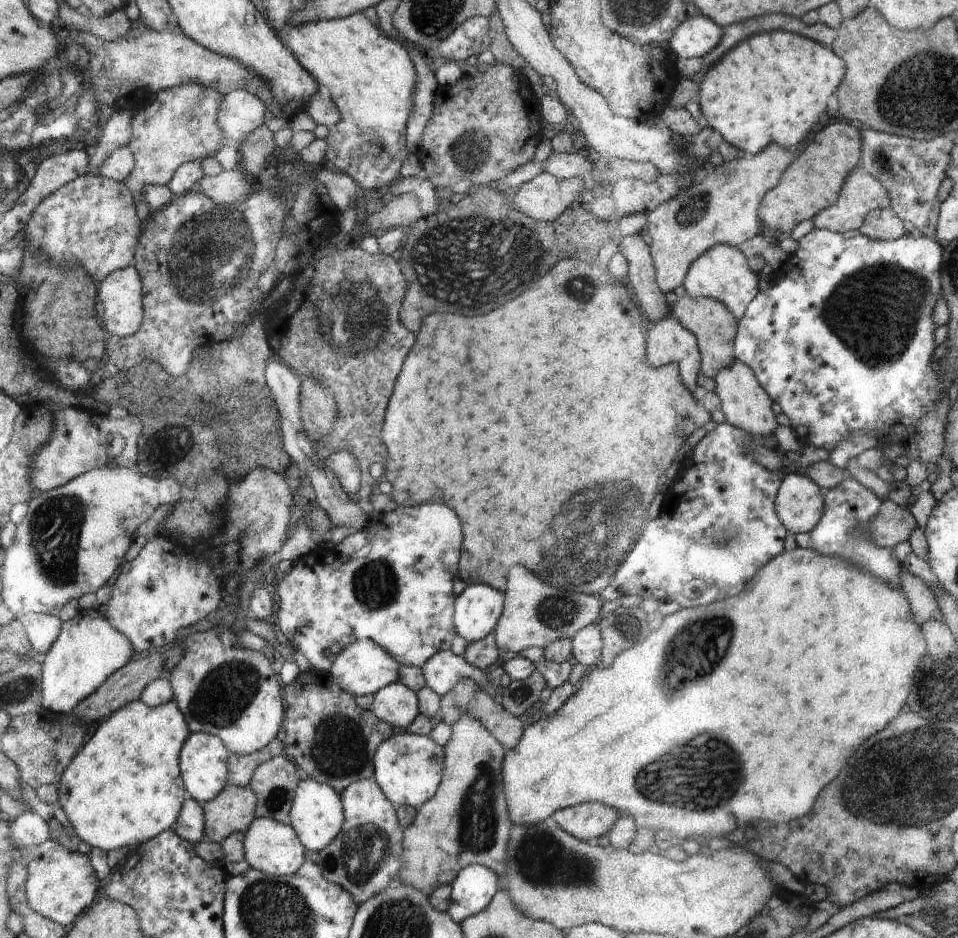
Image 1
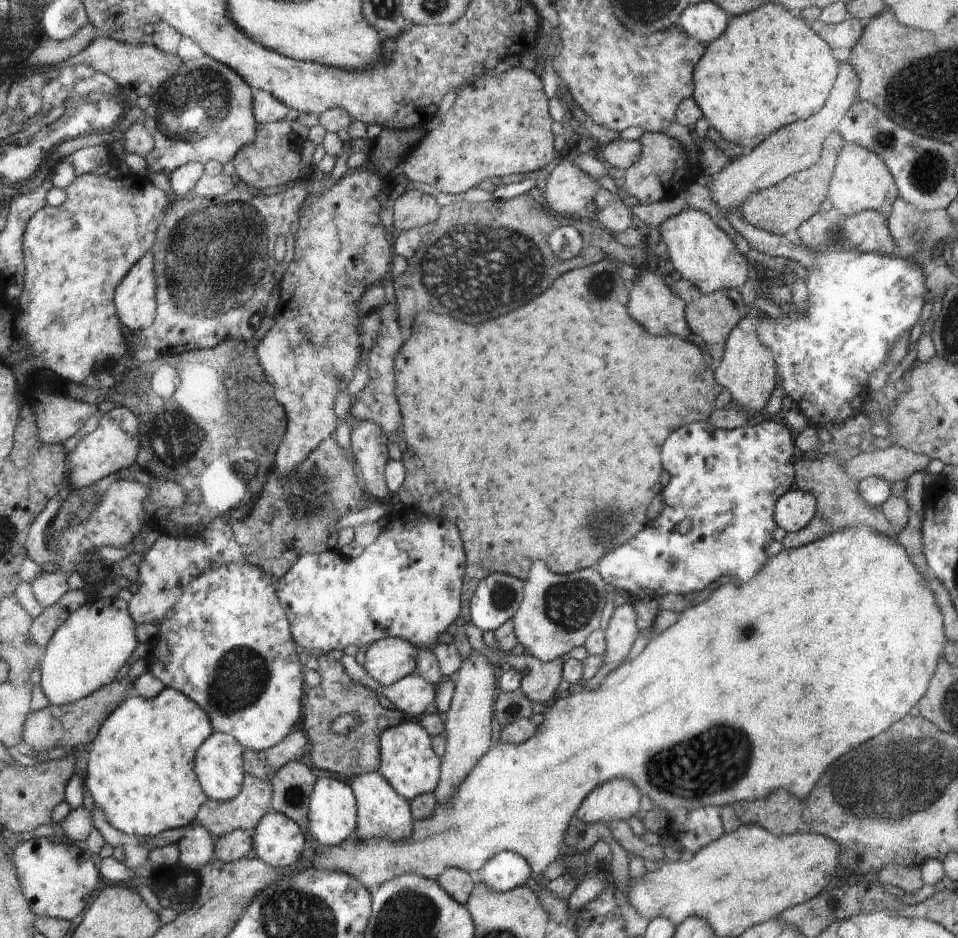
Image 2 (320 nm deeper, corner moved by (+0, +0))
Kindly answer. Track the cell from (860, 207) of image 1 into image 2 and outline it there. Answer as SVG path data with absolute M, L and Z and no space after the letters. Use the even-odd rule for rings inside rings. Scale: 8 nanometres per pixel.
M844 142L837 156L827 196L831 200L832 207L846 216L858 214L866 209L887 216L899 194L896 181L881 156L859 144Z

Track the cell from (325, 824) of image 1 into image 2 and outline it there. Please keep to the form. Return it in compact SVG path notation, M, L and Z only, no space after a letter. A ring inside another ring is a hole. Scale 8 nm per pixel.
M319 778L311 796L310 835L318 847L342 844L356 831L356 797L350 785L333 778Z

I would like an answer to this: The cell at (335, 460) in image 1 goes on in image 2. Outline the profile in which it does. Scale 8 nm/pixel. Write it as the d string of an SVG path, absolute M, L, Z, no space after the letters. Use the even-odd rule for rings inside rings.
M362 421L349 437L364 490L372 498L383 498L390 491L384 480L385 466L391 459L386 447L387 436L375 422Z

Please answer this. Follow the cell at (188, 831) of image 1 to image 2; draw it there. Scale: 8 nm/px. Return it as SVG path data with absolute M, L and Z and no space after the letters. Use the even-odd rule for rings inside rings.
M195 820L178 843L178 864L190 872L198 873L198 870L215 857L214 842L215 838Z

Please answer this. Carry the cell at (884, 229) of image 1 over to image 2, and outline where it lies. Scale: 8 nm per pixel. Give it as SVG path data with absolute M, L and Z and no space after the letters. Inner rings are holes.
M831 207L829 211L822 211L812 215L803 222L795 236L802 240L802 244L810 249L832 248L838 251L860 251L861 253L877 252L881 255L894 255L895 244L891 237L887 217L875 210L863 210L858 214L846 216L844 213Z

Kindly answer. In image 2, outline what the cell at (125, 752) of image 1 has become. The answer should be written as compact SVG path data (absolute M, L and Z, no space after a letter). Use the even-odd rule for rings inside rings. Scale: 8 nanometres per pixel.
M165 688L158 697L153 699L145 699L134 693L132 698L128 698L127 701L124 701L124 704L120 705L119 708L103 722L98 736L96 736L95 740L87 747L89 753L87 758L87 777L84 780L84 784L86 788L90 790L94 804L98 805L104 811L108 822L120 832L142 837L155 837L167 830L182 828L183 826L188 827L196 820L199 810L208 799L204 794L203 787L200 786L198 775L195 773L195 754L198 752L199 746L202 745L213 732L215 732L215 730L212 726L211 719L208 718L207 711L205 711L199 703L195 703L179 690Z

